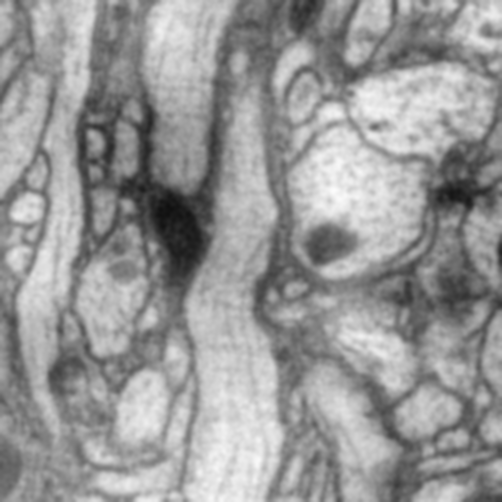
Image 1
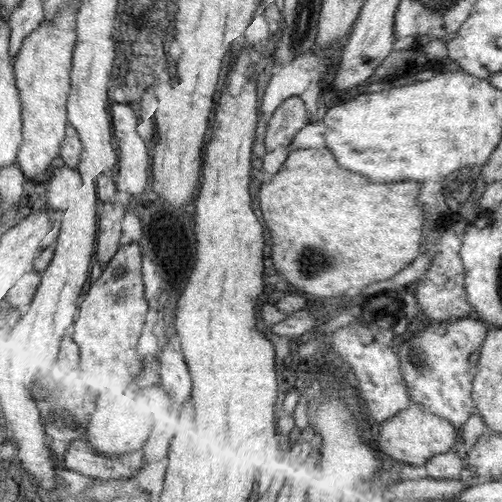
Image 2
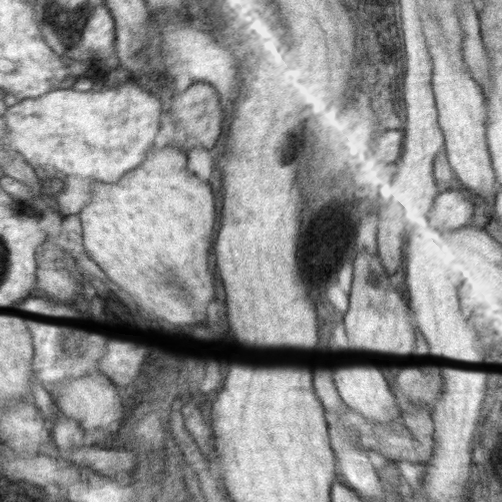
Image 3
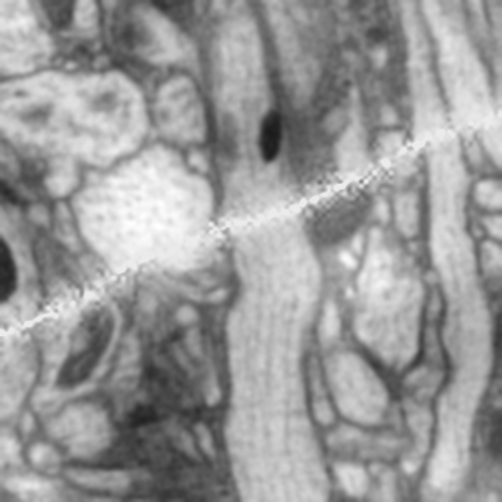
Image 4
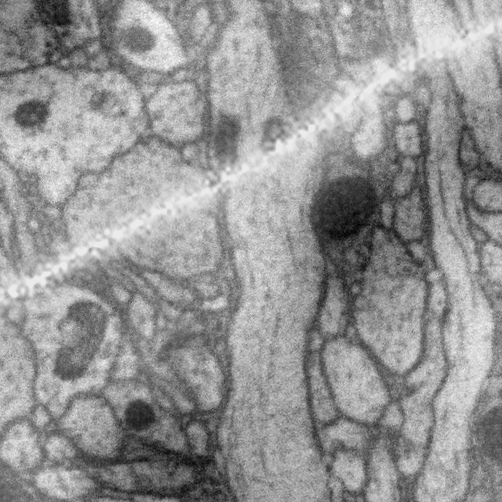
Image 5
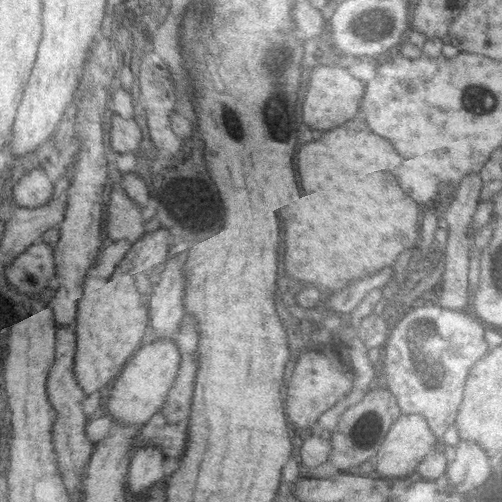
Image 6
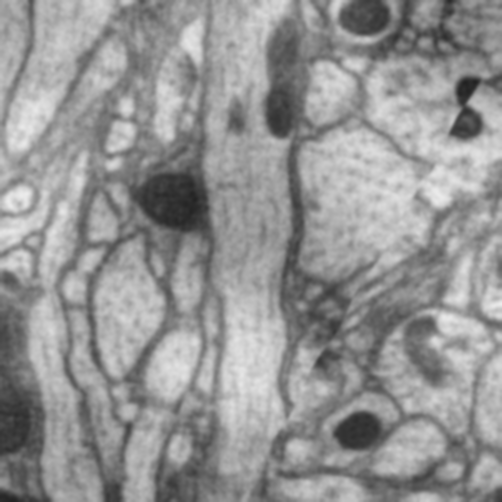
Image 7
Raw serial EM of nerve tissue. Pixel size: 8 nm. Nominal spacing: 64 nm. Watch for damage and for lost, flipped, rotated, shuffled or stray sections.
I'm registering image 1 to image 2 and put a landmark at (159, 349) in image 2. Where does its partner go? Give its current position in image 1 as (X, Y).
(163, 323)

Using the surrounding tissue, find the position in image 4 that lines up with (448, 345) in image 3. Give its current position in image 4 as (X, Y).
(465, 303)

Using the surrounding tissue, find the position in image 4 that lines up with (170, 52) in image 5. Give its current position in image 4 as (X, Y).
(166, 44)

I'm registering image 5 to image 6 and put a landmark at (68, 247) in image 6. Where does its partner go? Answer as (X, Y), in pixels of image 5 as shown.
(462, 246)

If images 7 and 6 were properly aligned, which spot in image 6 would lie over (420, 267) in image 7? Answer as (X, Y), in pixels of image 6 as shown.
(417, 262)

